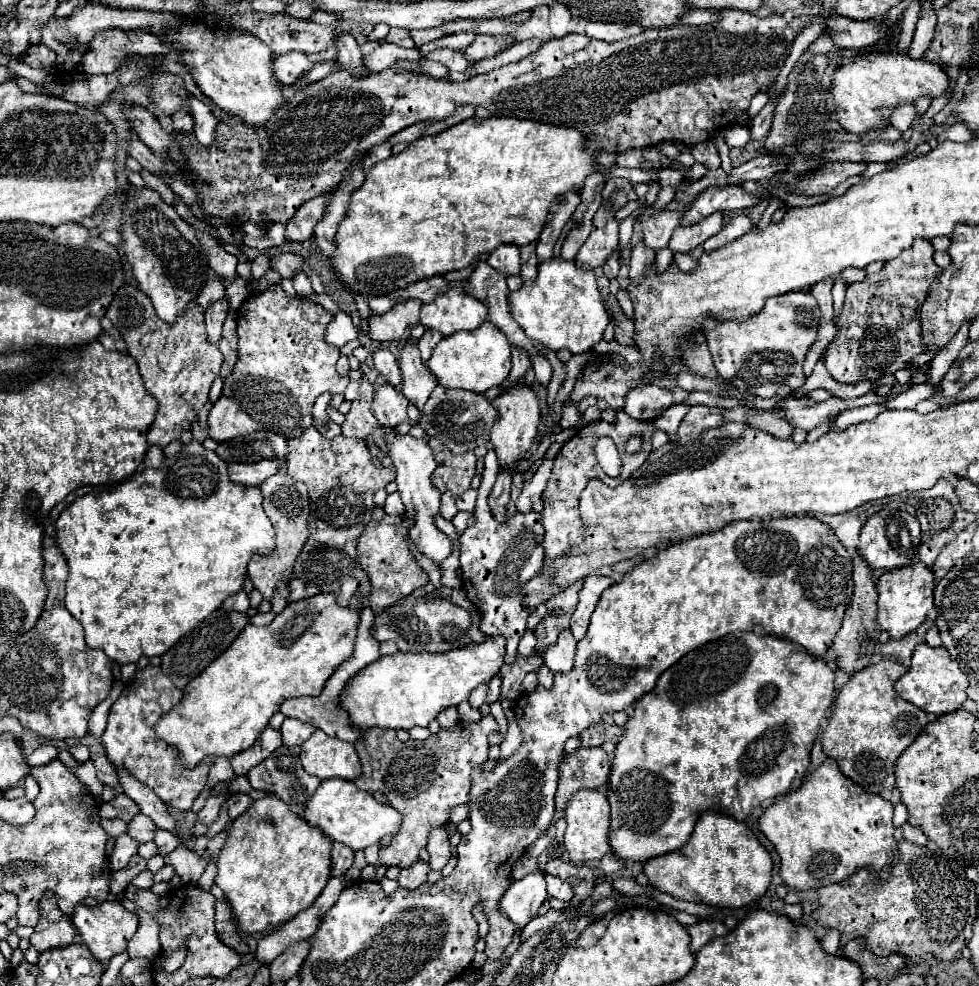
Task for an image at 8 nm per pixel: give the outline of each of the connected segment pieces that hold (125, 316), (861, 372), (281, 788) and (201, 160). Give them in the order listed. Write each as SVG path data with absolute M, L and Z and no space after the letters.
M125 284L109 304L107 318L125 338L129 354L137 360L145 388L159 402L157 416L147 432L147 440L149 444L165 448L169 442L179 440L185 430L191 430L199 410L209 400L209 388L219 376L223 364L219 348L207 344L203 338L203 310L197 302L193 302L183 318L177 318L175 324L167 324L157 318L151 300L137 286Z
M917 238L911 248L903 250L897 258L887 260L879 272L867 274L865 280L847 288L845 306L837 322L837 334L825 352L825 366L835 380L847 384L855 384L859 380L877 380L883 374L893 374L895 370L905 368L915 354L923 352L923 346L919 346L919 302L923 302L923 294L927 294L931 278L935 278L935 274L941 270L933 262L933 252L935 250L929 240Z
M285 746L277 748L269 758L265 758L261 764L257 764L255 768L251 768L249 774L247 774L247 778L249 778L249 782L251 782L251 786L255 790L273 792L275 796L279 796L289 806L289 810L295 812L297 816L303 816L303 810L307 808L307 802L311 800L311 796L315 794L315 790L317 790L317 786L321 782L319 778L307 774L303 770L303 766L301 766L299 756L293 750L285 748Z
M723 10L723 18L715 24L645 30L611 44L593 40L585 34L567 34L545 42L537 52L519 62L463 82L437 80L423 74L415 76L407 70L395 68L371 72L367 78L351 78L351 74L337 70L319 82L295 90L295 94L287 98L287 106L279 108L279 114L271 118L265 130L251 130L249 126L243 126L239 118L231 118L217 124L213 146L199 144L193 134L177 134L177 142L187 158L189 172L197 180L207 182L207 190L197 186L203 210L225 218L231 226L239 226L247 220L261 224L265 214L273 222L291 220L303 202L335 188L347 166L365 156L373 146L383 144L389 136L411 124L423 120L445 120L455 112L455 108L467 104L483 106L491 116L509 116L575 128L589 134L591 150L619 154L631 148L657 146L669 140L693 146L705 142L713 128L727 126L731 118L735 120L739 110L749 108L749 102L757 92L771 86L779 76L785 58L791 54L791 44L809 24L815 22L815 18L817 16L795 16L785 20L785 16L779 14L759 18L749 12Z

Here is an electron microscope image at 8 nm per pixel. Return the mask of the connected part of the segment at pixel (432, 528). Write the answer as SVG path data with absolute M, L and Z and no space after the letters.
M387 428L387 446L389 446L389 456L393 458L393 466L397 468L395 482L397 482L401 500L405 504L405 514L413 520L409 536L427 558L431 558L435 564L441 564L441 560L445 560L451 552L451 542L433 522L435 516L439 514L439 500L441 500L441 492L431 484L431 472L437 466L433 460L433 452L427 440L397 436L391 428Z

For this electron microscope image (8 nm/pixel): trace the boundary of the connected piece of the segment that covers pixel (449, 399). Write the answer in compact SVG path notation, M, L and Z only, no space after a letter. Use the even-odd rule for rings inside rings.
M439 384L431 392L431 398L427 400L427 406L423 408L419 424L423 426L427 436L441 438L453 454L463 454L477 446L485 446L489 442L491 426L497 422L497 418L499 418L499 412L485 394L443 388ZM443 418L447 418L447 424L443 424Z

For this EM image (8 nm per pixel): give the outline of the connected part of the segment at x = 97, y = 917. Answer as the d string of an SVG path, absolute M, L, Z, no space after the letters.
M107 900L99 906L77 906L71 920L79 930L79 936L83 938L85 946L99 962L107 962L111 956L125 952L127 940L137 932L139 926L139 916L135 912L125 910L117 900Z

